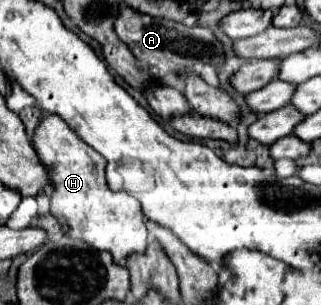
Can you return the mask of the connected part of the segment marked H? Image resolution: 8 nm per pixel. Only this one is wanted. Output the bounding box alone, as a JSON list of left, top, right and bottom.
[34,115,146,263]

